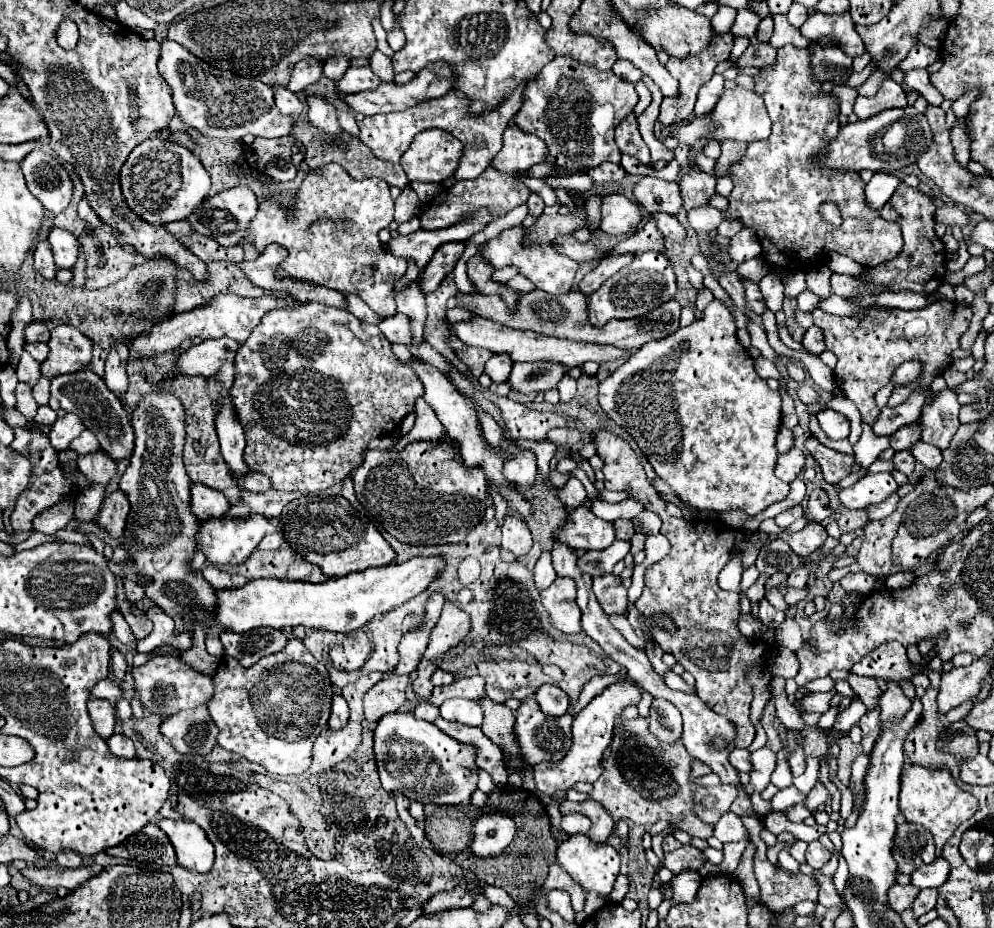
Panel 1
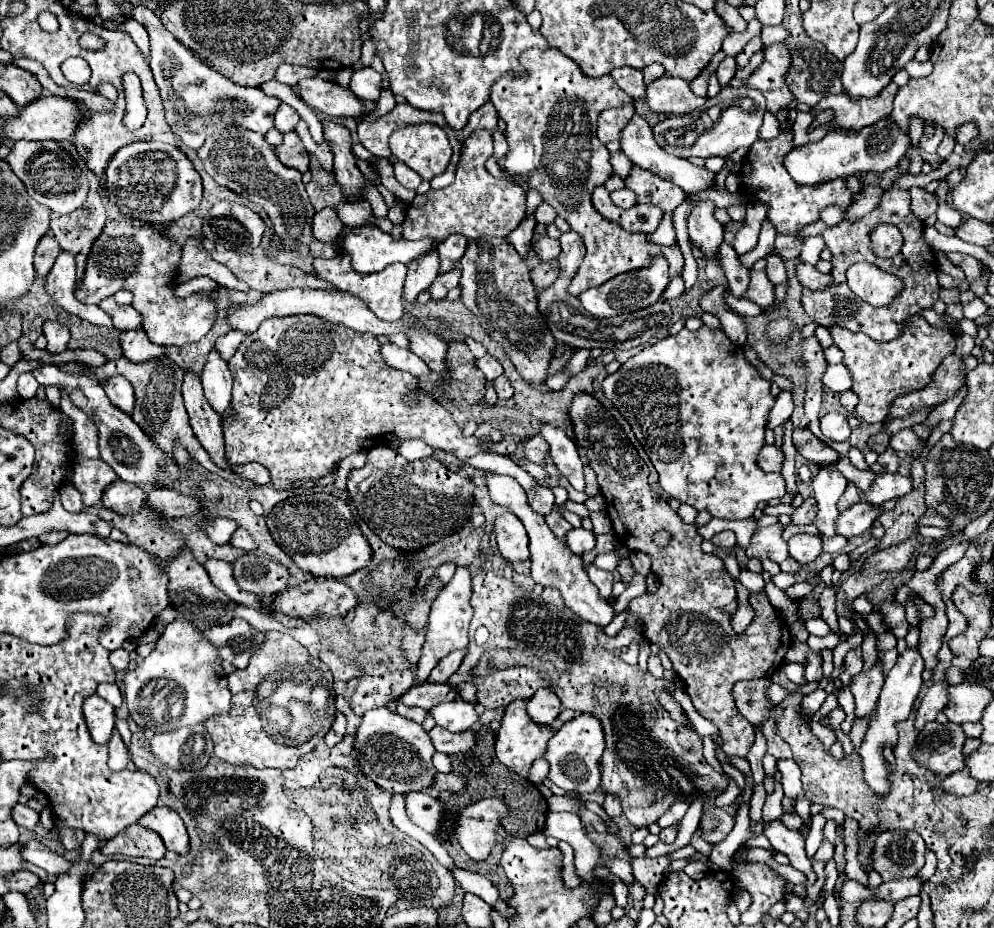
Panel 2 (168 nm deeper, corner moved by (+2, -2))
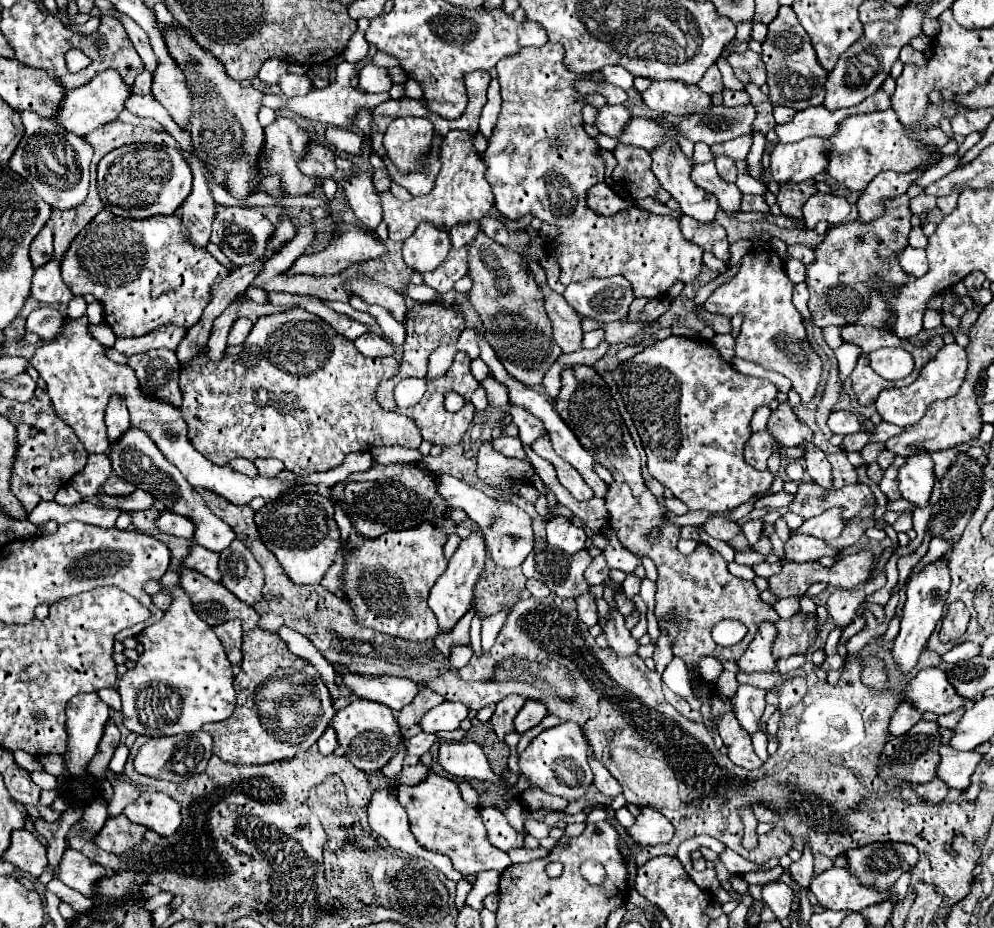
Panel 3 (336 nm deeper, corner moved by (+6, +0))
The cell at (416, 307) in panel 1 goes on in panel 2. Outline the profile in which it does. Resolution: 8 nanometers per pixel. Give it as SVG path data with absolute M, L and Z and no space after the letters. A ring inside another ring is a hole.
M432 248L426 254L414 258L408 264L408 274L406 274L406 284L404 284L404 296L408 302L414 302L414 298L430 288L434 278L440 274L440 256L438 250Z

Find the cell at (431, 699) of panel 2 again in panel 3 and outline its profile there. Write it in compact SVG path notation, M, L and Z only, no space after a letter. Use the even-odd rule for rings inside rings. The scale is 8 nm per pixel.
M344 666L336 668L344 676L344 684L360 698L386 704L392 710L402 710L406 704L410 704L422 684L416 684L406 678L392 678L392 676L356 676L350 674Z

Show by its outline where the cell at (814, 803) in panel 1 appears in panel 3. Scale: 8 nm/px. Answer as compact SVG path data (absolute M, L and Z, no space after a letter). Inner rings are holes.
M805 845L802 858L790 866L790 874L792 874L792 878L794 878L800 886L808 888L808 886L810 886L812 872L814 872L814 852L812 852L810 846Z

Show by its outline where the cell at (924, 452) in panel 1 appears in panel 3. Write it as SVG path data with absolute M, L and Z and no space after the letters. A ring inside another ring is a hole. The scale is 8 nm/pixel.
M880 422L876 428L874 428L874 432L872 432L872 442L876 442L876 440L880 440L880 442L886 442L888 438L894 438L896 434L902 434L904 432L904 428L900 428L900 426L894 426L894 424L888 424L888 422Z

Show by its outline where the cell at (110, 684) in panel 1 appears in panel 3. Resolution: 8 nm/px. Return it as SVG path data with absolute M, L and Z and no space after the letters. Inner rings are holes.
M104 688L98 692L98 696L112 708L112 710L120 710L120 694L114 688Z

